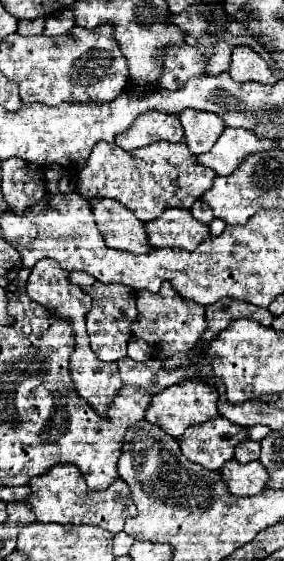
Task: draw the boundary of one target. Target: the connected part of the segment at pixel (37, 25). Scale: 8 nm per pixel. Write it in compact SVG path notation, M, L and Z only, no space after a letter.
M45 17L39 19L21 19L17 33L21 35L41 35L45 31Z

